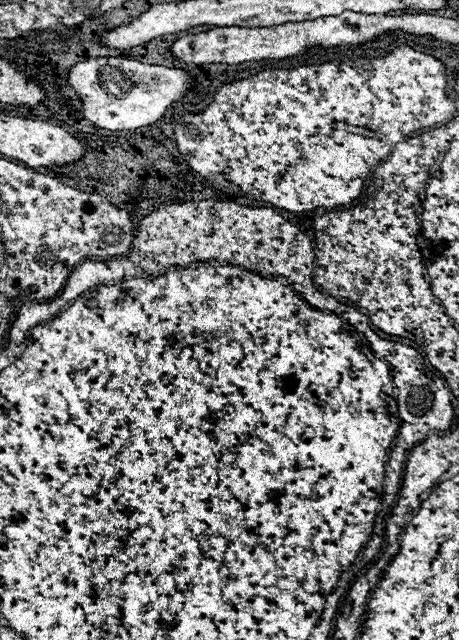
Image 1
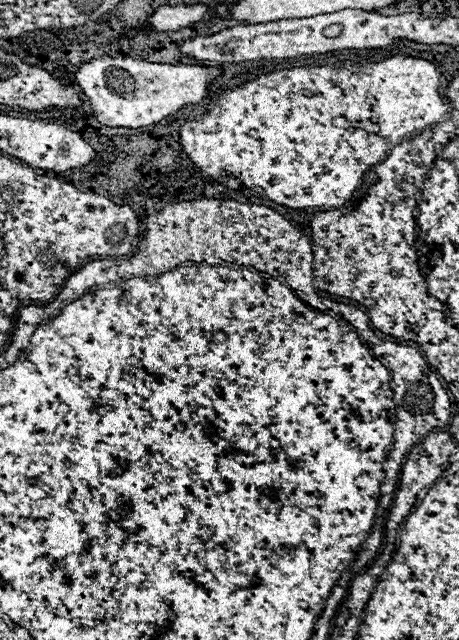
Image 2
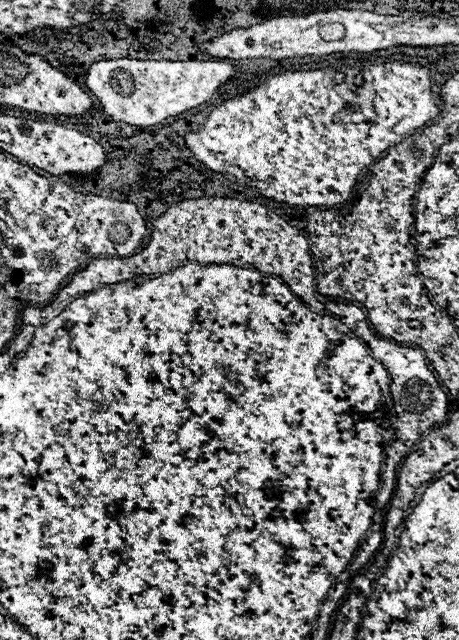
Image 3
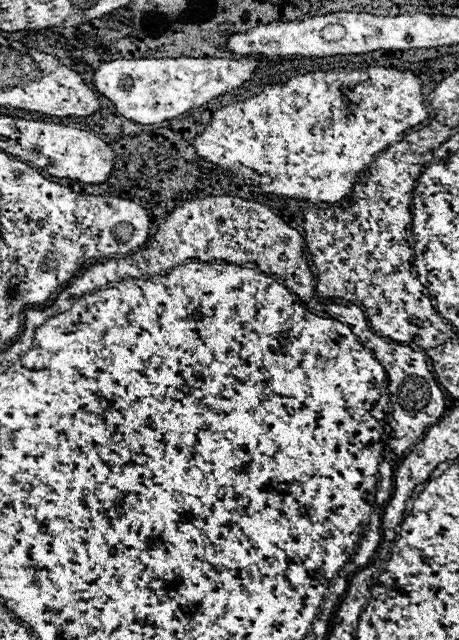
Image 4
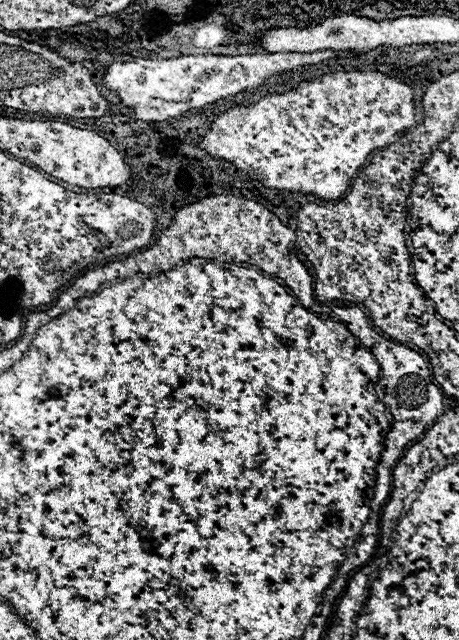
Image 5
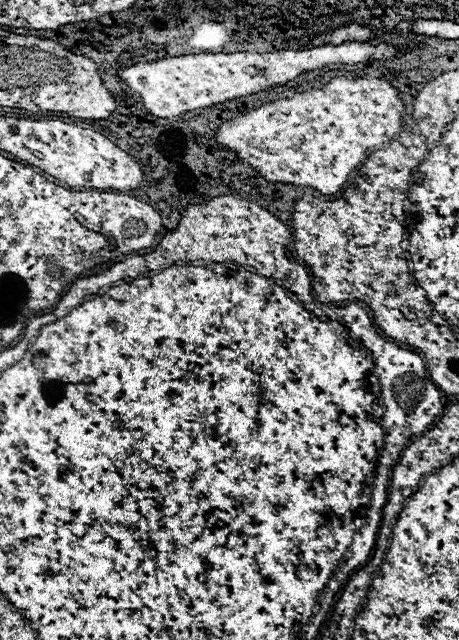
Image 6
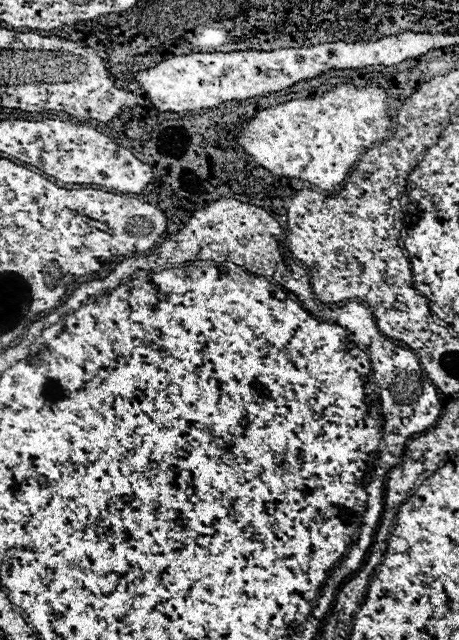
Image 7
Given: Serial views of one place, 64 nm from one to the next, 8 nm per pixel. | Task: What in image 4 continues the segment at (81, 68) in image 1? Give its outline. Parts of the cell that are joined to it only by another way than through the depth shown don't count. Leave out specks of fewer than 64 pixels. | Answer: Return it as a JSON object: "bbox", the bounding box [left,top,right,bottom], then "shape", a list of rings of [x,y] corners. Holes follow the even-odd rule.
{"bbox":[92,58,280,124],"shape":[[[136,58],[102,62],[92,76],[92,86],[98,94],[108,98],[116,112],[126,120],[138,124],[160,124],[162,120],[176,118],[190,108],[198,108],[208,100],[230,92],[252,78],[256,68],[270,66],[280,58],[266,62],[248,58]]]}

